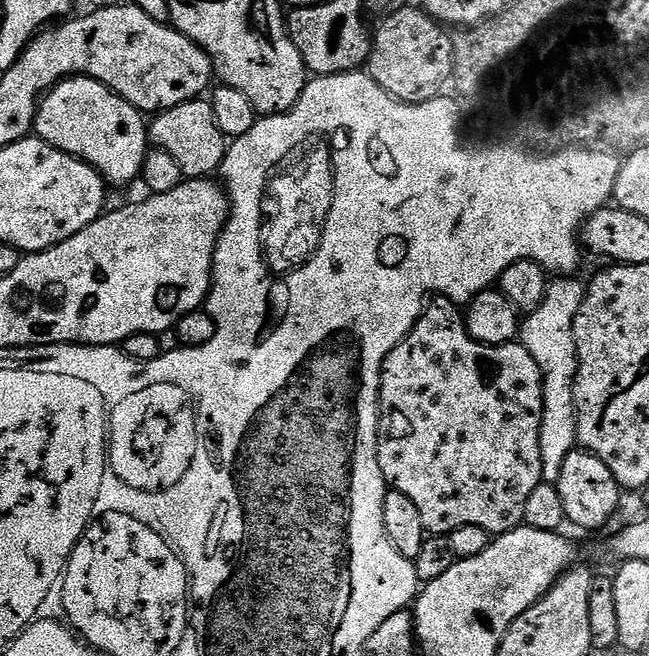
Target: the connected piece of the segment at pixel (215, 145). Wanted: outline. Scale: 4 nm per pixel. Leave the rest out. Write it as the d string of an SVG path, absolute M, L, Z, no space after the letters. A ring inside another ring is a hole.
M204 98L187 100L155 113L150 120L150 140L155 147L166 150L174 162L178 162L185 178L211 177L219 173L220 164L224 161L226 137L222 130L218 130L211 103Z

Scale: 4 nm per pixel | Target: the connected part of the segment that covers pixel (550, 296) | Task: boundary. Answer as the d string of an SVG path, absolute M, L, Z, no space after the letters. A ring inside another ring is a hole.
M560 280L557 282L557 284L556 281L549 283L546 294L542 298L542 302L539 304L539 306L536 307L533 312L527 313L527 315L523 317L520 331L518 333L519 343L523 344L526 350L530 350L530 354L534 358L534 362L538 362L540 373L544 376L544 409L542 410L542 430L540 431L540 445L542 446L542 474L544 475L543 483L545 484L556 483L556 479L560 477L562 472L562 462L566 460L568 455L573 452L578 444L576 439L576 403L574 402L574 382L576 381L576 343L574 342L574 318L578 314L580 303L584 301L584 289L585 285L583 283L575 284L575 282L572 280Z

